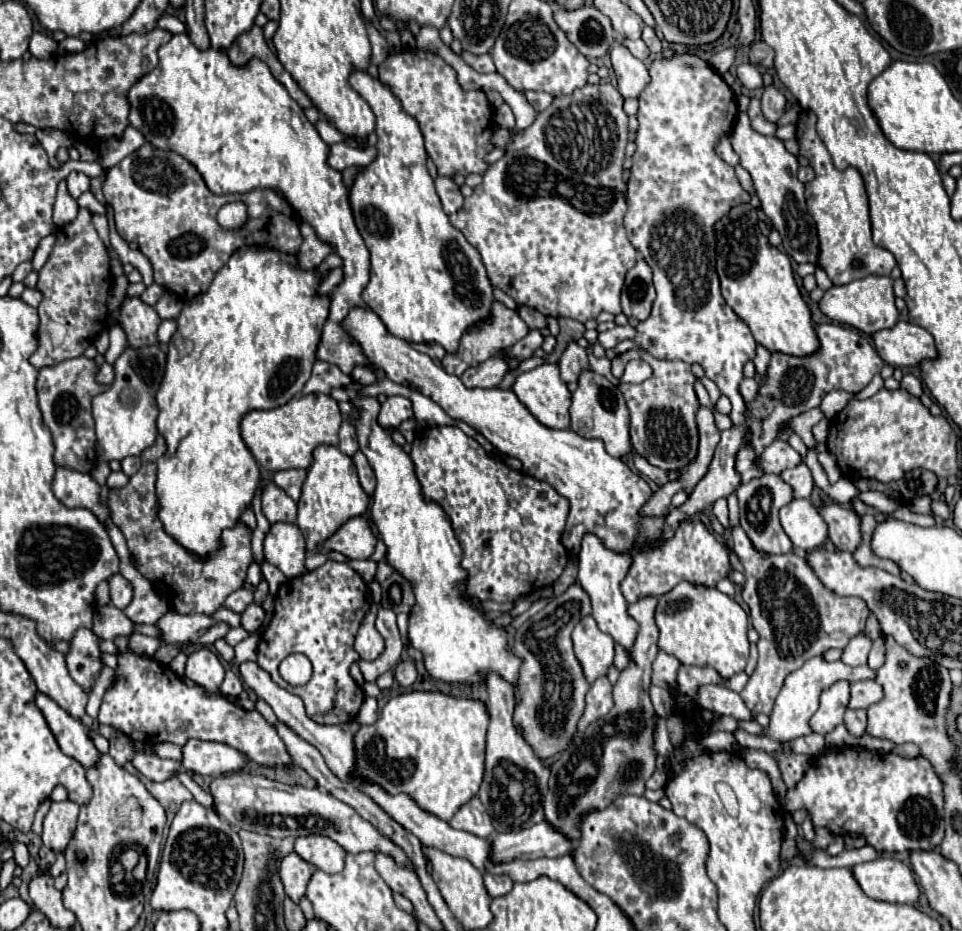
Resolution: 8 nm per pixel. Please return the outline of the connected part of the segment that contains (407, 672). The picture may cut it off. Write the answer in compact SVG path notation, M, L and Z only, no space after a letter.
M401 661L401 663L397 663L397 667L395 667L395 679L399 681L401 687L409 687L417 679L417 671L415 671L413 661Z

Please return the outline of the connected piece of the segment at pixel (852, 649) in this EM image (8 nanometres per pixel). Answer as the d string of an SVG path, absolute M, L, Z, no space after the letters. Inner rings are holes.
M861 631L859 635L851 637L849 643L843 647L843 655L841 661L849 667L857 667L857 665L865 665L867 663L867 655L871 649L871 639Z

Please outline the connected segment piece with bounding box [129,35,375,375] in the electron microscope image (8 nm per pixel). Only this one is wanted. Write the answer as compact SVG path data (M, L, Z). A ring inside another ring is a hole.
M173 35L173 39L159 49L159 65L149 75L141 77L129 91L129 123L131 127L145 133L145 139L165 151L175 151L191 161L203 175L207 187L215 195L229 193L249 193L255 189L279 189L289 205L299 213L299 217L309 223L315 235L333 247L333 251L343 259L343 281L335 285L331 293L329 317L323 327L323 337L317 349L317 359L335 363L345 375L351 375L353 367L363 365L375 371L373 363L365 357L361 345L341 327L347 313L355 307L365 307L361 299L363 287L369 283L369 251L363 237L357 231L351 205L349 189L343 183L341 171L329 167L329 145L319 137L317 129L309 123L303 109L293 101L287 89L271 75L269 67L259 59L251 59L245 67L235 67L229 63L225 51L207 49L199 51L189 35Z

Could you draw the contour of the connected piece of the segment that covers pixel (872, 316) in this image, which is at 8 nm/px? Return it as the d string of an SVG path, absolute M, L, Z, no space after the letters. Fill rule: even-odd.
M867 275L847 285L833 285L829 291L825 291L823 299L819 301L819 309L831 321L855 327L867 335L873 335L879 329L889 329L899 319L899 311L895 307L893 279L887 275Z

